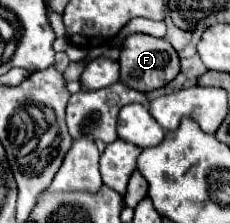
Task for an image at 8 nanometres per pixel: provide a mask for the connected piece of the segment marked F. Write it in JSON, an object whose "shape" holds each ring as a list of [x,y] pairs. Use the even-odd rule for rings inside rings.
{"shape":[[[132,33],[124,39],[120,53],[120,81],[136,91],[154,91],[168,85],[180,71],[180,59],[176,49],[166,41],[144,33]]]}

